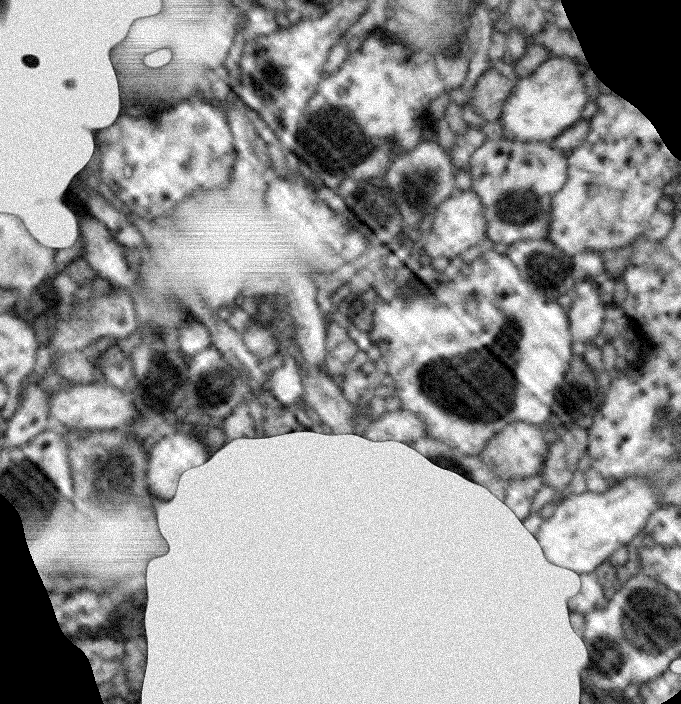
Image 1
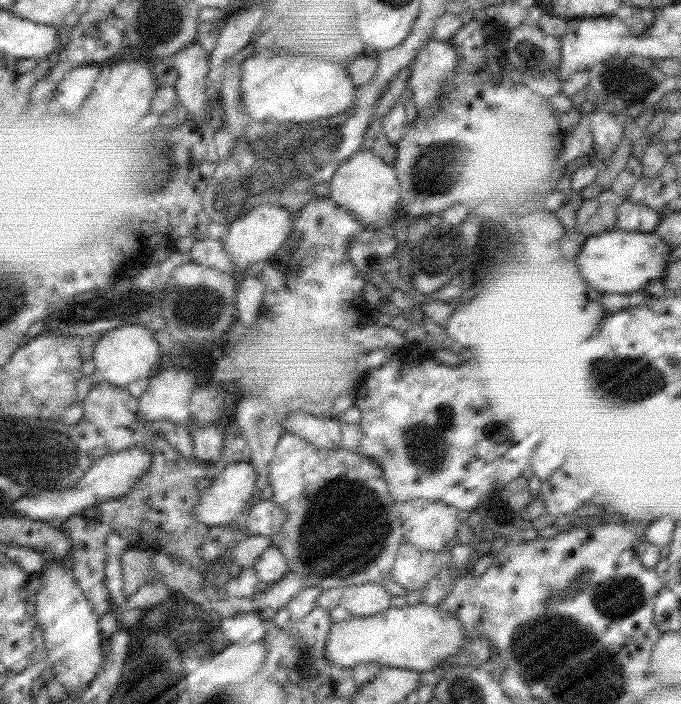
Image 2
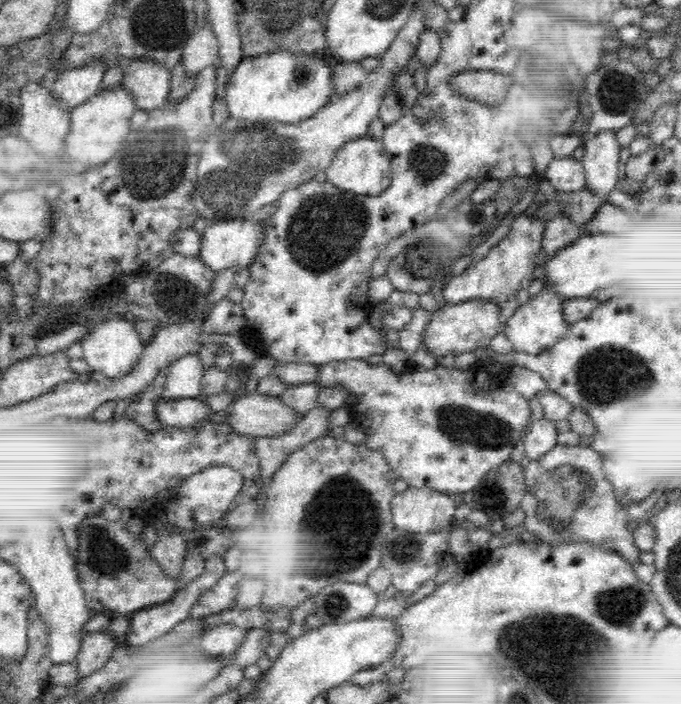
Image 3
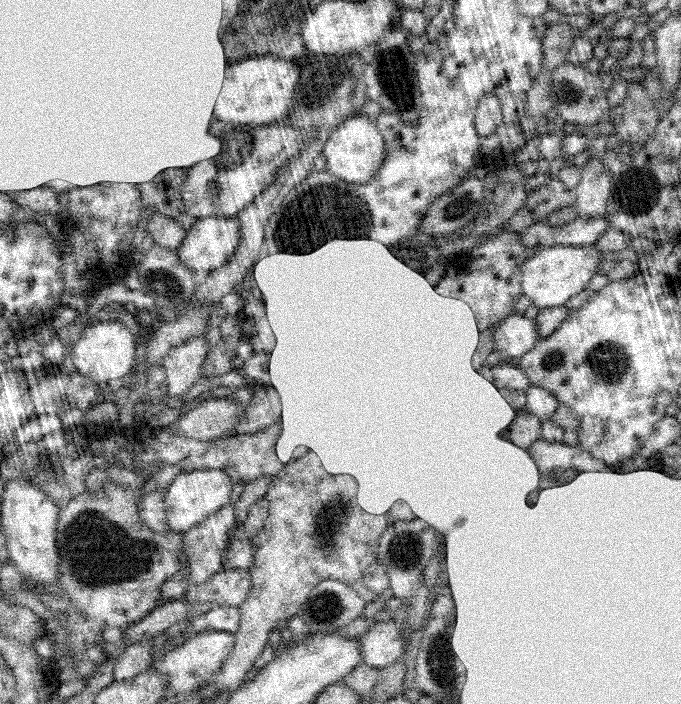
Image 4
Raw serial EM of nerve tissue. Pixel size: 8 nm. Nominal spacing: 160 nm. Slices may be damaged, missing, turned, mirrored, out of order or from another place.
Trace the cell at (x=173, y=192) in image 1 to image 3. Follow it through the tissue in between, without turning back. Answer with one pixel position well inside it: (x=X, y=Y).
(x=281, y=87)

